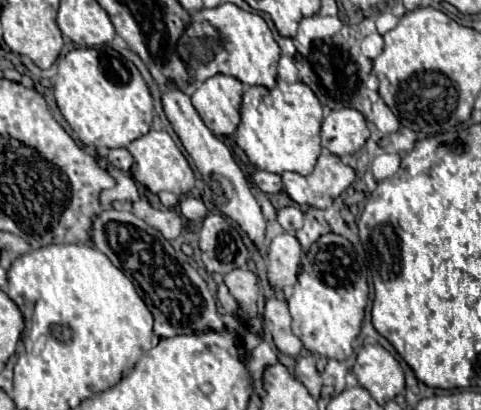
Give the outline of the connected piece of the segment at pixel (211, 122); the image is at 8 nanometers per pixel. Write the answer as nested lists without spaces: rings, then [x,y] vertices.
[[[225,74],[205,80],[191,96],[205,126],[217,136],[231,136],[239,126],[243,84]]]

